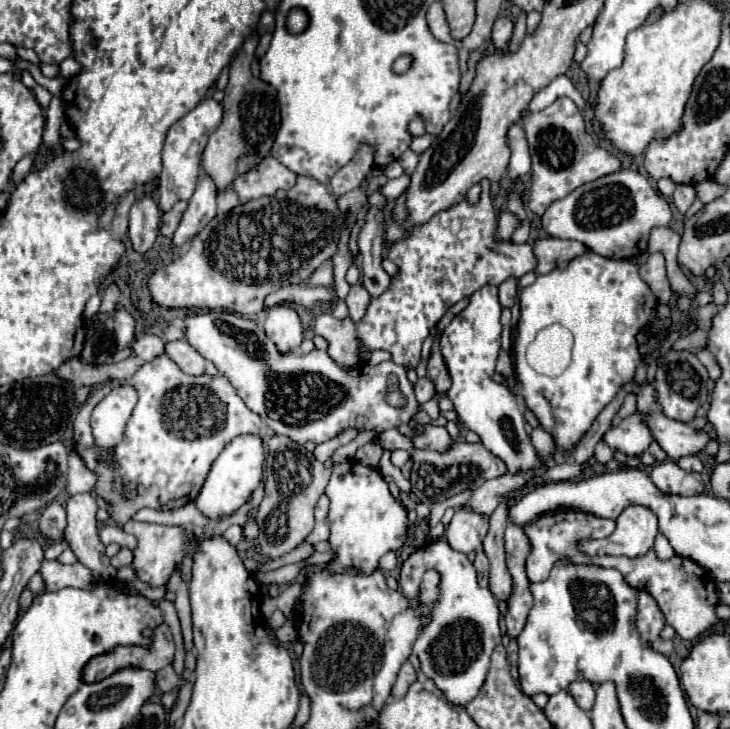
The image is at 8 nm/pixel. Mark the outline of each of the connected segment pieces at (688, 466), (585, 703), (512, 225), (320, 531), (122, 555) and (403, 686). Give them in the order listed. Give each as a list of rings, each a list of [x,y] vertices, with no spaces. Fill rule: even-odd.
[[[690,455],[690,457],[682,457],[676,461],[684,471],[698,471],[702,473],[704,471],[704,463],[696,457],[696,455]]]
[[[574,681],[568,691],[572,693],[572,697],[576,699],[576,703],[584,709],[584,711],[590,711],[592,705],[594,705],[594,685],[588,683],[588,681]]]
[[[500,213],[498,217],[498,229],[496,229],[496,239],[504,241],[510,239],[510,235],[516,231],[516,217],[512,213]]]
[[[322,495],[318,505],[316,505],[316,527],[310,533],[310,537],[308,537],[308,541],[314,543],[314,545],[318,541],[326,541],[328,539],[328,533],[330,533],[330,529],[328,529],[328,503],[330,503],[328,497]]]
[[[122,547],[122,549],[120,549],[120,551],[110,559],[110,563],[112,563],[116,569],[120,569],[120,567],[124,567],[124,565],[130,565],[132,559],[134,559],[132,551],[126,549],[126,547]]]
[[[406,661],[406,663],[402,665],[402,669],[400,669],[400,673],[398,673],[398,679],[396,679],[394,687],[392,687],[392,695],[394,695],[394,697],[404,697],[406,691],[408,691],[408,687],[410,687],[414,681],[416,681],[416,671],[414,671],[412,663]]]

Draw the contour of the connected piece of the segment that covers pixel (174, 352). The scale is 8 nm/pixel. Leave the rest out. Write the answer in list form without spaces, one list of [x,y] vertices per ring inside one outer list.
[[[180,339],[180,341],[172,341],[172,343],[166,343],[164,345],[166,349],[166,355],[186,373],[186,375],[218,375],[218,369],[206,361],[200,353],[196,353],[186,339]]]

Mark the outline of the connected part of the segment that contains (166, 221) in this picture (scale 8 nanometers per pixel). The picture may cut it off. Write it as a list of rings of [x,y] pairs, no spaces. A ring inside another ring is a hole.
[[[178,201],[168,213],[162,215],[162,227],[160,227],[160,233],[162,233],[164,237],[172,237],[172,235],[174,235],[176,227],[178,227],[182,215],[184,215],[184,211],[186,211],[186,201]]]

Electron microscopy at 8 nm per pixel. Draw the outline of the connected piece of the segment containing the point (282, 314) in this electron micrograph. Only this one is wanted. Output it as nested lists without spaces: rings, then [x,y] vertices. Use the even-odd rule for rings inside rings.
[[[276,305],[268,309],[264,329],[266,329],[266,335],[276,343],[276,349],[280,353],[298,351],[304,339],[300,317],[290,305]]]

